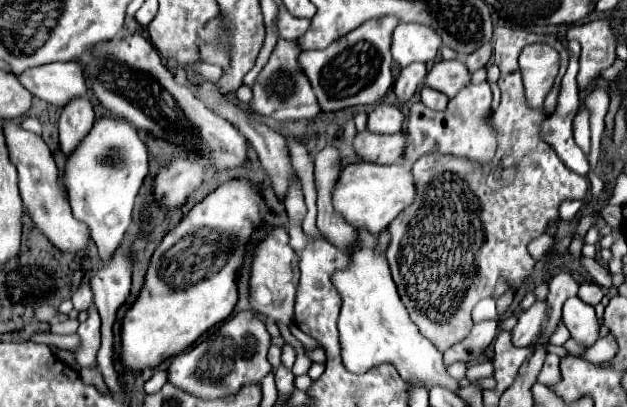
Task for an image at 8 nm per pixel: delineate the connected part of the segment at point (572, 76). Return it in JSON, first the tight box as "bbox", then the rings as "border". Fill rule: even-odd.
{"bbox":[541,41,591,175],"border":[[[569,41],[569,49],[573,53],[571,61],[569,61],[569,69],[563,77],[563,83],[561,83],[561,95],[559,95],[559,103],[553,115],[549,119],[545,119],[545,123],[541,125],[541,135],[545,135],[545,141],[551,143],[551,147],[555,149],[555,153],[559,155],[559,159],[575,173],[579,175],[587,175],[591,165],[585,157],[585,153],[577,147],[575,139],[573,139],[573,117],[577,115],[579,111],[579,105],[581,105],[581,99],[579,99],[579,87],[577,87],[577,71],[579,71],[579,43],[577,41]]]}

